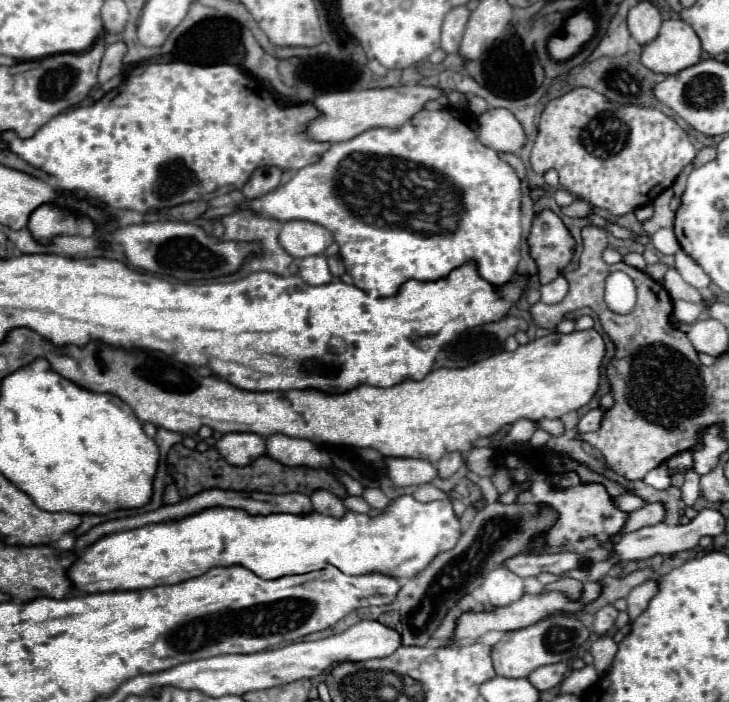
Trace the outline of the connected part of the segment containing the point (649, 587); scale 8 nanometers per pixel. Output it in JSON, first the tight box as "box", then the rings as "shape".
{"box":[627,579,659,621],"shape":[[[649,579],[647,583],[635,587],[629,597],[627,597],[627,613],[631,617],[631,621],[635,621],[645,609],[647,609],[647,603],[655,597],[655,591],[659,591],[659,581],[655,579]]]}

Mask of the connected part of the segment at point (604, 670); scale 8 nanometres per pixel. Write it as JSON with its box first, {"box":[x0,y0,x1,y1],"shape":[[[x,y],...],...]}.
{"box":[591,635,617,677],"shape":[[[603,635],[591,645],[591,653],[595,657],[593,665],[595,665],[597,673],[603,677],[603,675],[607,675],[611,671],[611,663],[613,663],[613,659],[617,655],[617,643],[611,637]]]}

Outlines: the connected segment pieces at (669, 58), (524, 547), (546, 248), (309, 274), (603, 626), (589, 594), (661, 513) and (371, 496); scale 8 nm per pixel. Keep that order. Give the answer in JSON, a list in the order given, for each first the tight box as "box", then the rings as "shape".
[{"box":[641,19,701,75],"shape":[[[667,19],[659,35],[641,47],[641,63],[655,73],[675,75],[701,59],[701,41],[681,19]]]},{"box":[393,469,557,645],"shape":[[[469,469],[465,477],[481,489],[487,507],[485,511],[479,511],[475,515],[471,527],[461,533],[459,543],[451,551],[439,553],[427,569],[423,569],[415,579],[409,579],[401,585],[393,607],[401,611],[403,645],[425,645],[427,639],[433,635],[433,631],[439,627],[445,613],[463,595],[473,593],[473,589],[477,589],[483,583],[489,571],[499,567],[507,557],[525,553],[529,549],[541,549],[543,539],[531,541],[531,535],[545,533],[557,519],[557,513],[545,505],[519,505],[519,503],[501,505],[497,503],[499,493],[489,477],[481,477]]]},{"box":[527,209,577,285],"shape":[[[543,209],[533,219],[527,245],[539,269],[539,283],[545,285],[567,269],[577,243],[563,219],[551,209]]]},{"box":[299,255,333,285],"shape":[[[315,255],[315,257],[301,259],[301,263],[299,263],[299,275],[309,285],[325,285],[325,283],[333,281],[333,275],[331,275],[331,271],[327,267],[325,255]]]},{"box":[593,605,619,635],"shape":[[[607,605],[607,607],[601,607],[601,609],[597,611],[597,617],[595,617],[595,625],[593,625],[595,633],[603,635],[605,631],[609,631],[609,629],[613,627],[613,623],[615,623],[617,615],[619,615],[619,611],[617,611],[617,609],[613,607],[613,605]]]},{"box":[579,581,603,603],"shape":[[[583,581],[583,595],[579,599],[583,599],[583,603],[593,603],[599,597],[599,591],[603,591],[599,581]]]},{"box":[623,503,665,533],"shape":[[[649,503],[633,513],[629,513],[629,521],[625,523],[625,529],[623,533],[631,533],[631,531],[637,531],[645,525],[655,525],[655,523],[661,523],[665,519],[665,505],[663,503]]]},{"box":[363,489,391,511],"shape":[[[365,489],[365,491],[363,491],[363,499],[365,499],[373,509],[381,509],[381,511],[387,509],[387,503],[391,503],[381,489]]]}]

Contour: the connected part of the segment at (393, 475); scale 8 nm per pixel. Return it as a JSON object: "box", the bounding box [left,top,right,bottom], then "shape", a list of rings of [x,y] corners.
{"box":[385,457,437,487],"shape":[[[385,457],[385,473],[397,487],[423,485],[431,483],[437,477],[437,469],[429,461],[411,457],[399,457],[399,459]]]}

